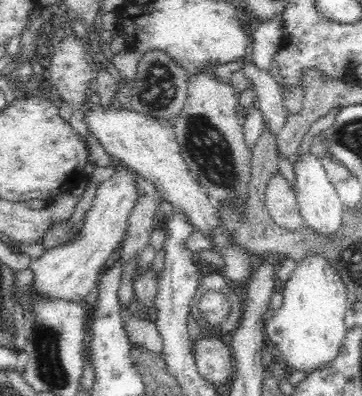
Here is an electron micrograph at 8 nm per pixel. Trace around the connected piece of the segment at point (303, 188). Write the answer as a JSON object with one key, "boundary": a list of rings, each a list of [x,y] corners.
{"boundary":[[[310,152],[302,158],[296,158],[296,162],[293,163],[296,182],[294,192],[297,195],[297,202],[300,205],[305,226],[309,226],[318,234],[333,236],[342,226],[342,204],[321,160]]]}

